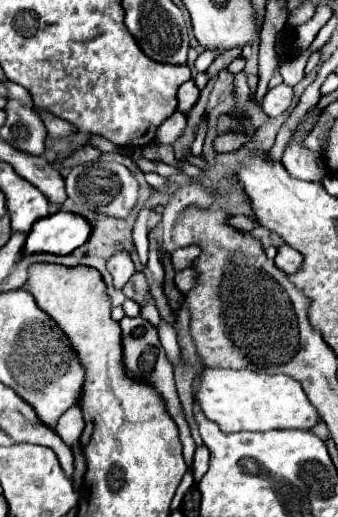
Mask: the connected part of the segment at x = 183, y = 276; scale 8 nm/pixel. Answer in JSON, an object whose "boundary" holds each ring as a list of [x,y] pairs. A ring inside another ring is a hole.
{"boundary":[[[188,266],[174,276],[174,284],[182,294],[188,294],[196,286],[196,280],[198,280],[198,272],[194,270],[194,266]]]}

